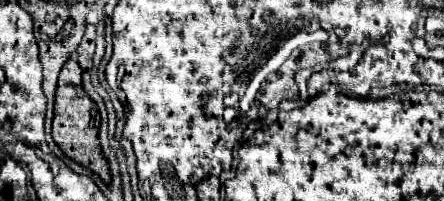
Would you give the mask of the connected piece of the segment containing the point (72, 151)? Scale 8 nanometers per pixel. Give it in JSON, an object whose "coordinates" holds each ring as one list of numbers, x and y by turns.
{"coordinates":[[68,59,60,71,58,77,58,89,56,89,56,105,54,105,54,121,52,121,52,137,56,145,68,155,72,161,84,165,92,173,100,175,100,179,108,185,110,183,110,171,108,171,108,161,102,155,100,143,98,143,98,129,92,127,92,111,94,111,94,101,86,95,82,89,82,69,78,61]]}

